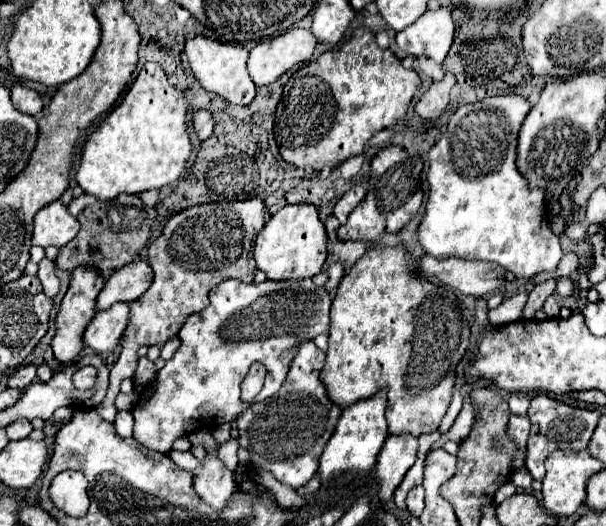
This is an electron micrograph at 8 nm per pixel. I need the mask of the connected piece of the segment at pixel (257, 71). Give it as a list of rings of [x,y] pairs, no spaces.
[[[290,29],[284,35],[260,41],[248,59],[252,81],[262,87],[274,83],[292,65],[310,61],[318,39],[308,29]]]

